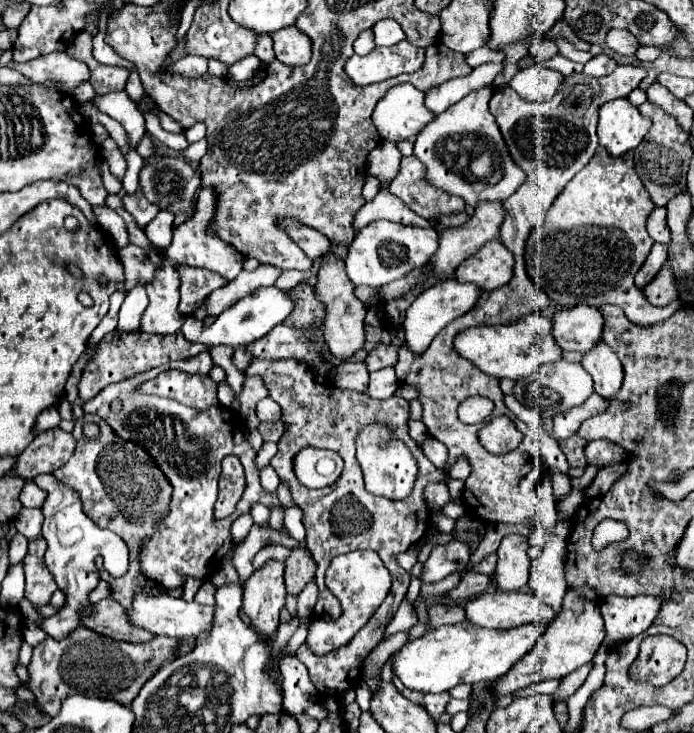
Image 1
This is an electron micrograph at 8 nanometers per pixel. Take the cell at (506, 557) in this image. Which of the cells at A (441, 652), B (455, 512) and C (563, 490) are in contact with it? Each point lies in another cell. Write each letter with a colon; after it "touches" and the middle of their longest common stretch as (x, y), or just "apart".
A: apart
B: apart
C: apart

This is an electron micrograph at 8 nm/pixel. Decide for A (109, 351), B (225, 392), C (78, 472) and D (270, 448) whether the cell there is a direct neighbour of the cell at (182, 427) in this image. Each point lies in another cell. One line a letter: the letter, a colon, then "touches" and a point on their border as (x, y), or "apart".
A: touches (120, 381)
B: touches (225, 407)
C: touches (163, 475)
D: touches (256, 461)

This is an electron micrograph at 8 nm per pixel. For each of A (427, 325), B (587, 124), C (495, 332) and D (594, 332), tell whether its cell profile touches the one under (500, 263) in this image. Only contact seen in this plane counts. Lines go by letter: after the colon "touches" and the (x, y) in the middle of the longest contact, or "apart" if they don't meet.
A: touches (468, 282)
B: touches (513, 257)
C: apart
D: apart

